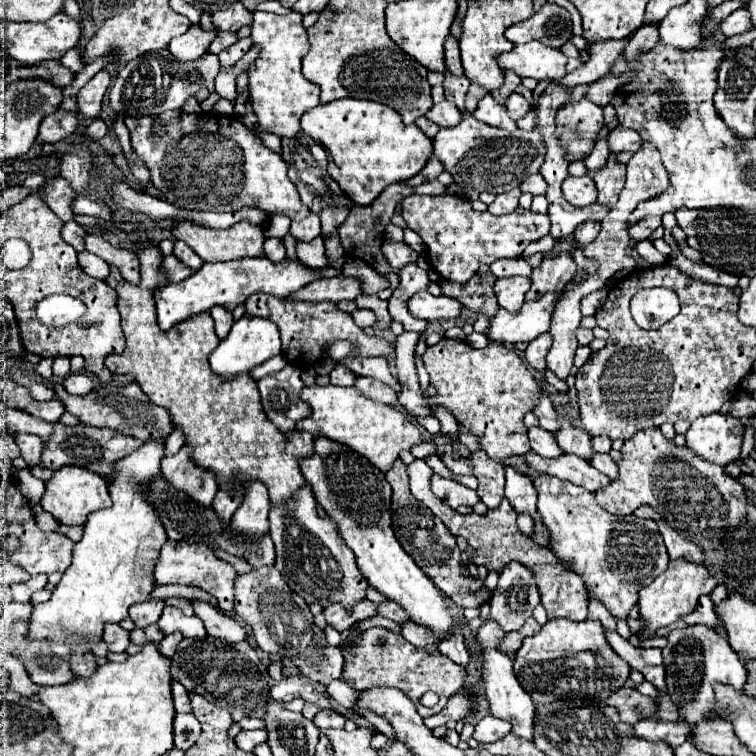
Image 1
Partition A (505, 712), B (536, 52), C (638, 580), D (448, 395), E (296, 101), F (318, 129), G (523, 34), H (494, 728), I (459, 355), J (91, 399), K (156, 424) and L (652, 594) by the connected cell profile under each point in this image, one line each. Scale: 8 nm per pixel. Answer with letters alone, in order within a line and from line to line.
A
B
C
D I
E
F
G
H
J K
L

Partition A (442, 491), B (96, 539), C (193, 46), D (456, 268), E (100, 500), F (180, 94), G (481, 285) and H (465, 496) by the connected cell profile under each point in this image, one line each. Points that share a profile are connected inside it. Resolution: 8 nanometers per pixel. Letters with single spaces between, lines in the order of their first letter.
A H
B
C
D
E
F
G

